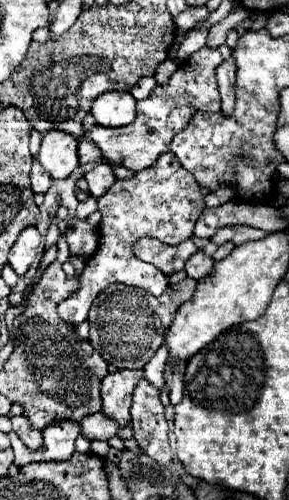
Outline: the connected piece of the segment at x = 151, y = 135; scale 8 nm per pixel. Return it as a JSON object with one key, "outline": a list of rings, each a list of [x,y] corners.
{"outline":[[[203,47],[201,51],[193,53],[185,63],[179,65],[179,69],[169,79],[169,85],[165,87],[157,85],[147,99],[137,101],[137,115],[133,123],[125,127],[93,125],[91,129],[85,129],[83,137],[89,137],[99,147],[101,161],[111,167],[121,165],[133,171],[151,167],[157,161],[157,155],[169,151],[173,135],[185,127],[195,109],[221,111],[221,99],[215,79],[215,67],[217,63],[221,63],[221,59],[223,57],[219,49]]]}

